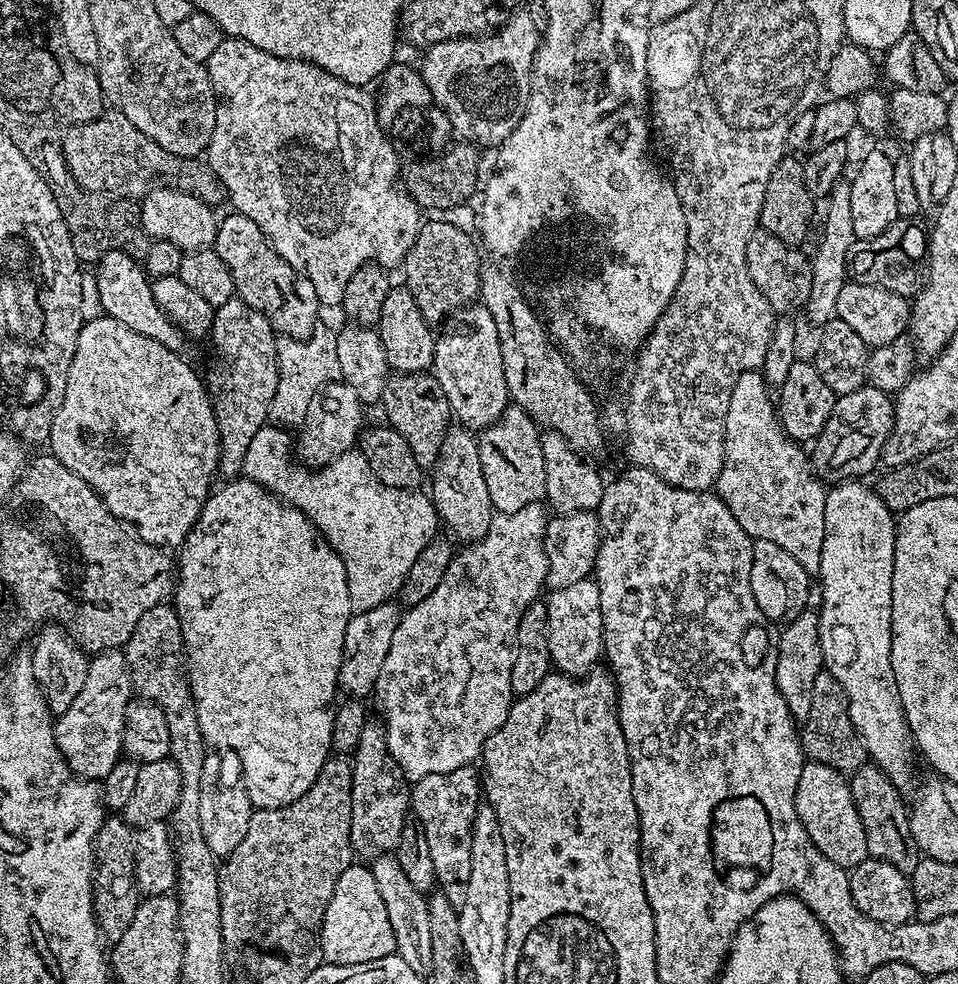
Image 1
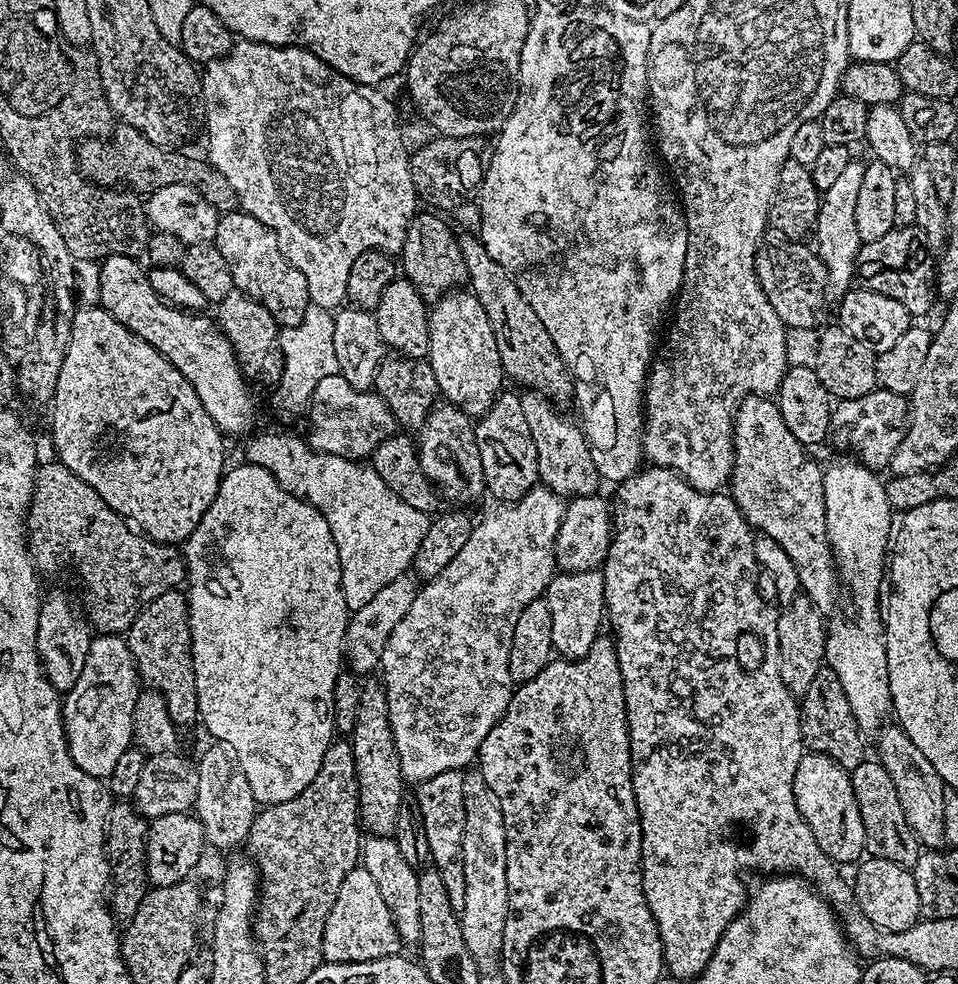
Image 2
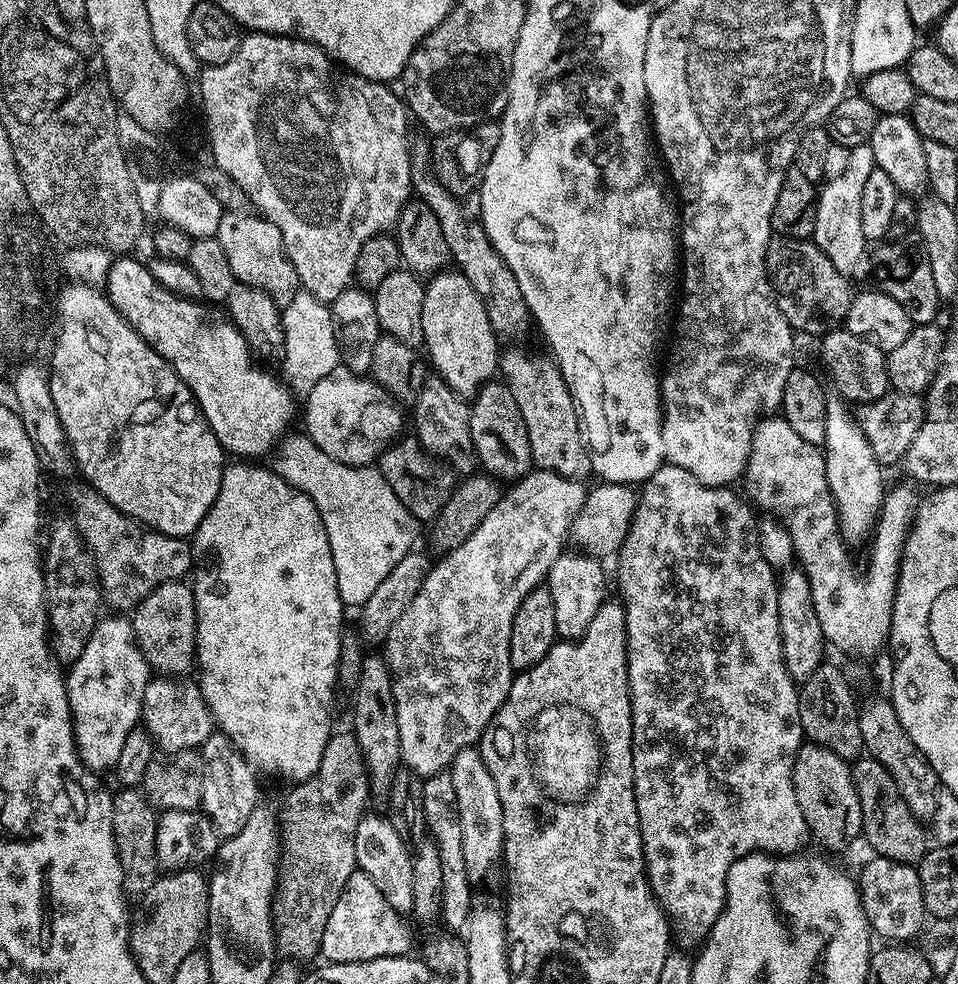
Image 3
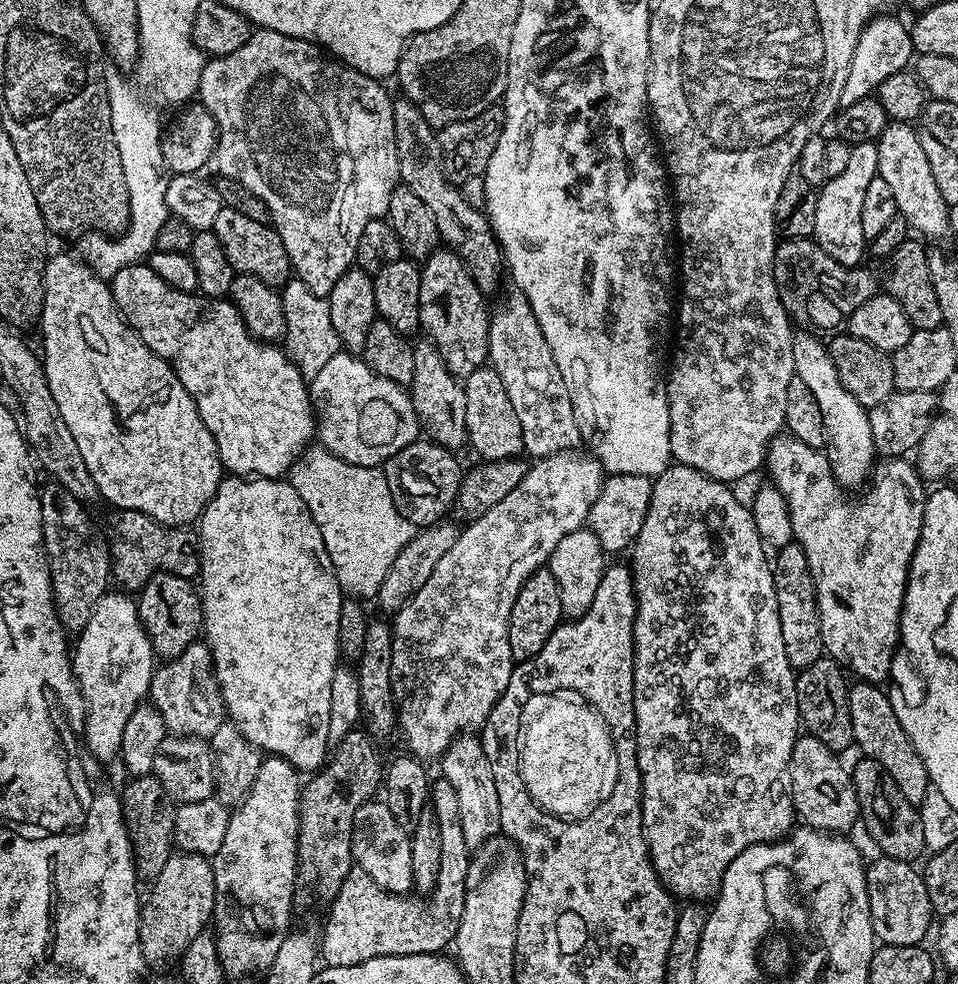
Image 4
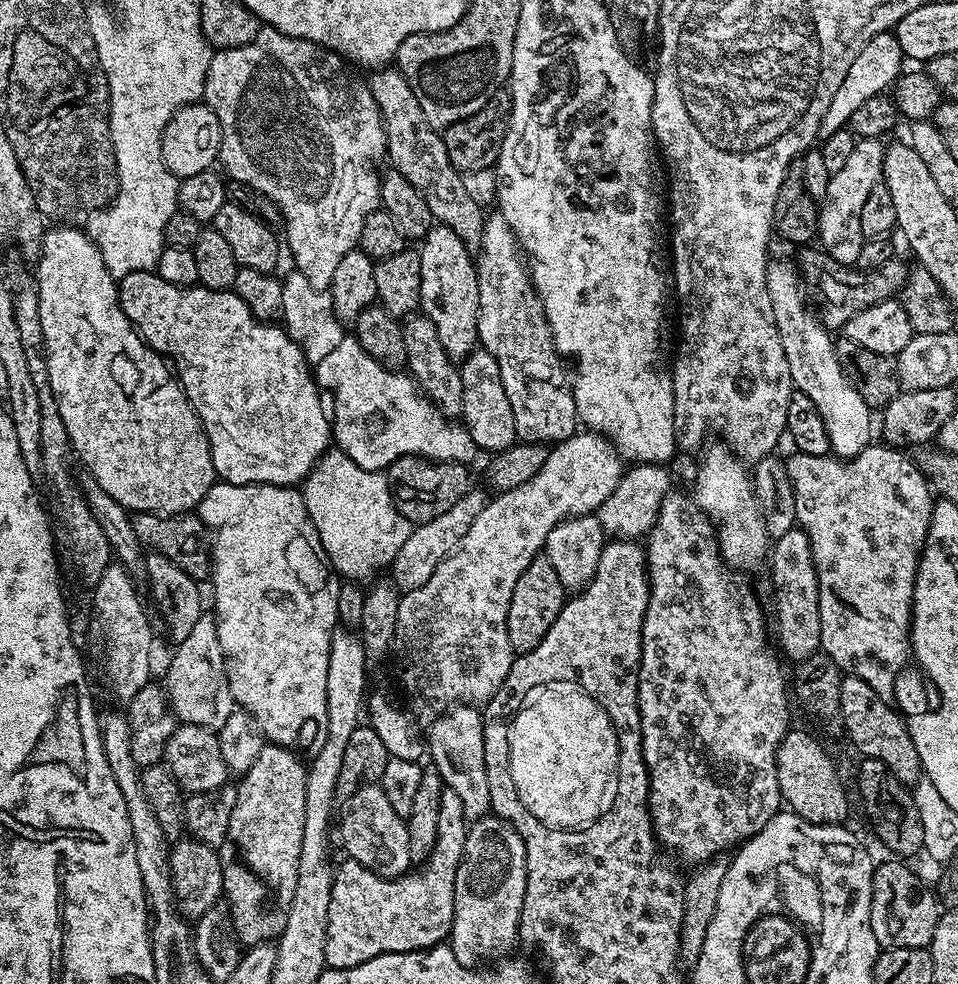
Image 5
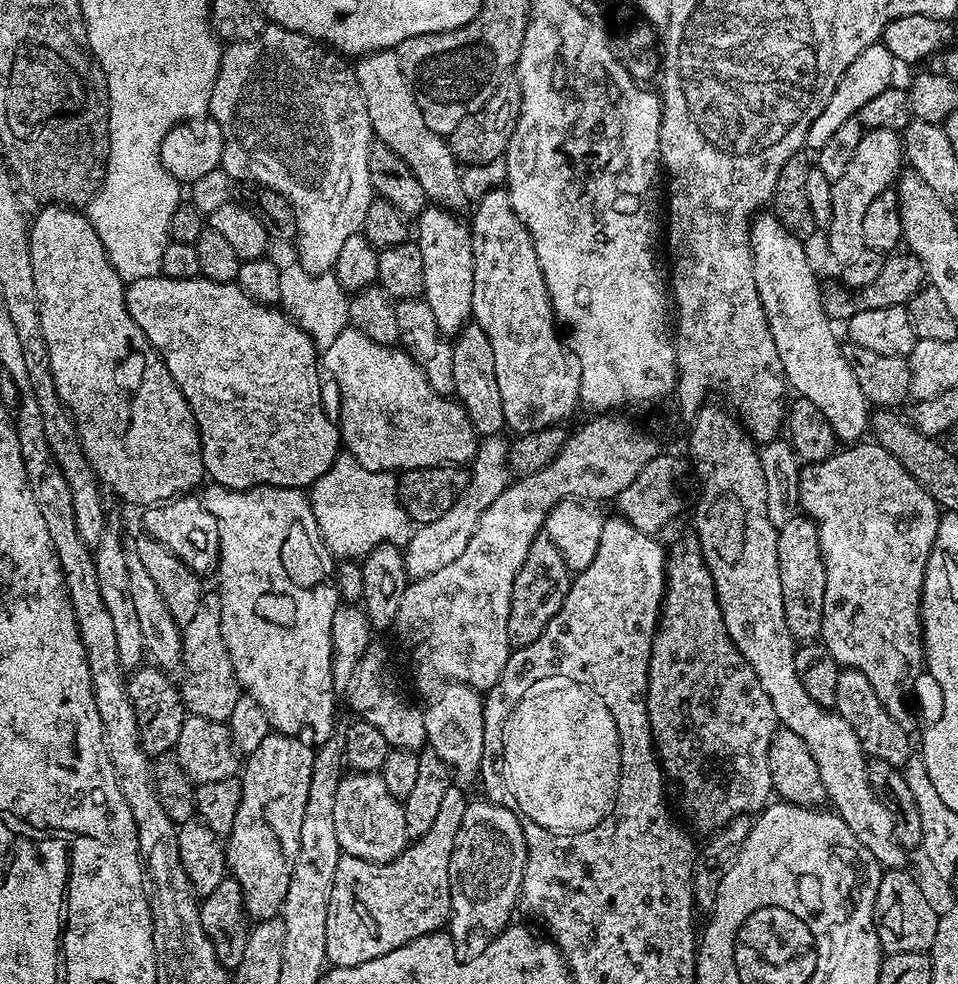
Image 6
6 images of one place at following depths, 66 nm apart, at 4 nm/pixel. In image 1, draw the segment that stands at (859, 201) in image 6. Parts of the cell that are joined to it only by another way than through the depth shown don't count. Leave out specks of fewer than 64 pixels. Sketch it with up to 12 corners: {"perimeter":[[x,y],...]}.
{"perimeter":[[850,183],[826,197],[824,229],[811,253],[808,320],[836,316],[849,279],[846,254],[857,240]]}

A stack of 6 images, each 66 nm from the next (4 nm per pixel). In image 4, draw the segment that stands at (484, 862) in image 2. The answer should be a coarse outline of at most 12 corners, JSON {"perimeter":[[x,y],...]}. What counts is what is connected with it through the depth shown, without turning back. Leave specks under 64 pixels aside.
{"perimeter":[[479,735],[439,757],[469,850],[500,832],[498,790]]}

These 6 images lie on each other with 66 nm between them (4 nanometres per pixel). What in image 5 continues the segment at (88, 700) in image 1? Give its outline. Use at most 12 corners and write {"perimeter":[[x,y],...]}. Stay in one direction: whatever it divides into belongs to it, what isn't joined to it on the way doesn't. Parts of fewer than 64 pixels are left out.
{"perimeter":[[113,562],[91,589],[104,680],[121,702],[150,683],[152,626]]}

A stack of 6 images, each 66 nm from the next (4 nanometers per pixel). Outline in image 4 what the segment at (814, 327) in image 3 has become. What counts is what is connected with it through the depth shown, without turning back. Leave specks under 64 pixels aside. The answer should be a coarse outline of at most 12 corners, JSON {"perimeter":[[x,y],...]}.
{"perimeter":[[812,238],[777,243],[780,301],[804,330],[847,325],[878,276]]}

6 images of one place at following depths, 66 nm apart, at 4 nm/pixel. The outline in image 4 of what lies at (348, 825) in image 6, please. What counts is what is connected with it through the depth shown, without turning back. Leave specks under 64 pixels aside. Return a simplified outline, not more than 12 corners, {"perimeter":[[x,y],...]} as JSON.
{"perimeter":[[384,802],[358,806],[352,858],[384,891],[413,891],[410,835]]}

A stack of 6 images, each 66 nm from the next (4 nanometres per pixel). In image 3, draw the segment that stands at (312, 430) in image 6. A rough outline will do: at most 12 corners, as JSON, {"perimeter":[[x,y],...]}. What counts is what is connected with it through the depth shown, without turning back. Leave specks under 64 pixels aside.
{"perimeter":[[112,261],[108,301],[182,378],[225,453],[297,401],[219,307]]}

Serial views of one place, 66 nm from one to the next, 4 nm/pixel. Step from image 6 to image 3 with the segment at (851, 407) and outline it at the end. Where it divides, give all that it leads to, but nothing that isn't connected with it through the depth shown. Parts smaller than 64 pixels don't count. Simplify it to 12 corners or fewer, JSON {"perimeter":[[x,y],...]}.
{"perimeter":[[839,398],[822,448],[840,534],[873,535],[885,469]]}

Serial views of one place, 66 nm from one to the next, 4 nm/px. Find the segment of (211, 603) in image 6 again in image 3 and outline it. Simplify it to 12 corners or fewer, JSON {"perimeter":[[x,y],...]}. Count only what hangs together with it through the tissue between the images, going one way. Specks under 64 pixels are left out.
{"perimeter":[[157,675],[142,727],[164,754],[199,749],[214,721],[199,683]]}

